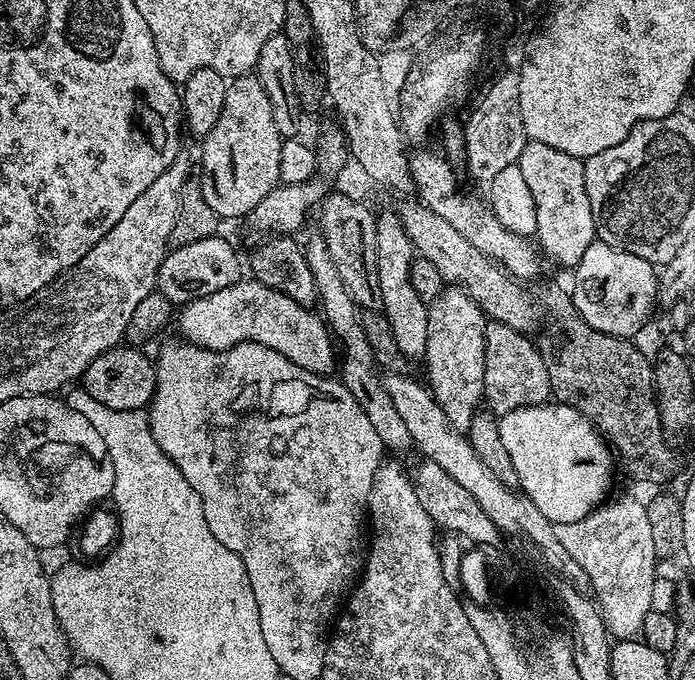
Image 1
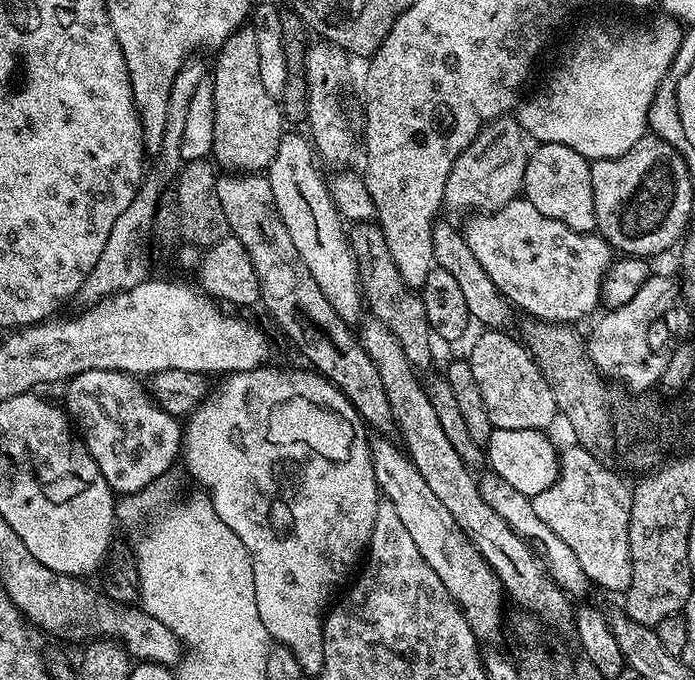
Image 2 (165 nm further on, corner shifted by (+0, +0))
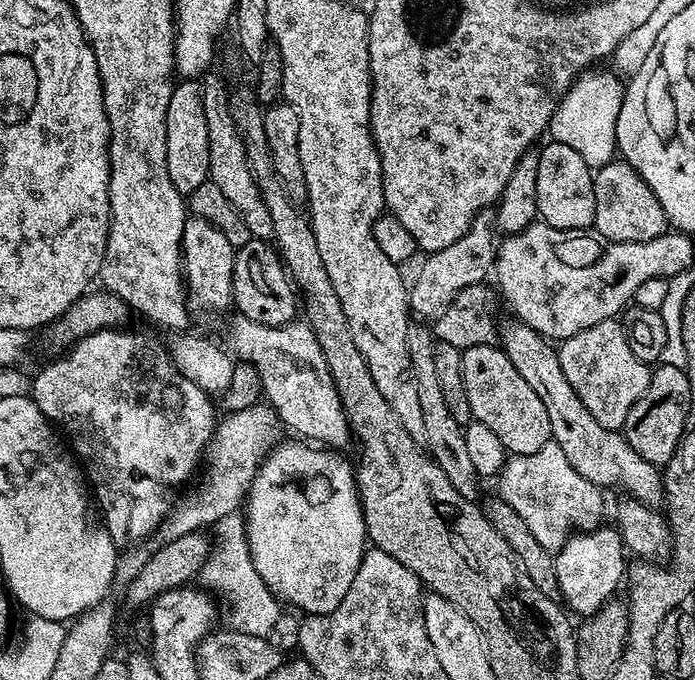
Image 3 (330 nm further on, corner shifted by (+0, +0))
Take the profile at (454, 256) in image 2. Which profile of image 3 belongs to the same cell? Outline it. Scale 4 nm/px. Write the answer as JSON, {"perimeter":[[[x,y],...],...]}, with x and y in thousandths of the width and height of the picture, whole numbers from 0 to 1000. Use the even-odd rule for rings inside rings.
{"perimeter":[[[731,468],[718,484],[717,506],[725,513],[728,526],[740,532],[740,544],[745,544],[753,559],[774,578],[774,587],[780,597],[786,597],[786,609],[791,615],[794,647],[809,656],[809,668],[814,668],[832,697],[837,697],[865,721],[894,718],[894,725],[931,741],[934,747],[948,749],[955,741],[955,701],[951,690],[929,679],[924,668],[912,663],[896,634],[866,626],[866,621],[860,621],[860,615],[855,615],[855,609],[837,597],[832,574],[820,568],[809,546],[806,519],[799,504],[784,500],[751,472]]]}

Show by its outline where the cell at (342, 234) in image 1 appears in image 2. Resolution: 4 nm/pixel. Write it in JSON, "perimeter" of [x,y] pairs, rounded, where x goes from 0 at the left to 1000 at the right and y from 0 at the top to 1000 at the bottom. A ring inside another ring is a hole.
{"perimeter":[[[540,326],[508,328],[504,335],[504,357],[518,404],[518,425],[522,440],[527,443],[528,454],[531,450],[535,456],[532,459],[534,466],[550,474],[555,479],[555,485],[561,485],[561,491],[567,491],[567,497],[573,497],[578,515],[584,515],[584,526],[594,541],[609,544],[609,541],[619,540],[624,494],[622,481],[616,478],[616,469],[613,468],[613,450],[607,450],[604,434],[590,426],[584,421],[584,415],[578,415],[578,403],[573,403],[573,391],[567,391],[567,379],[561,375],[561,365],[555,362],[555,350],[550,344],[545,329]]]}

